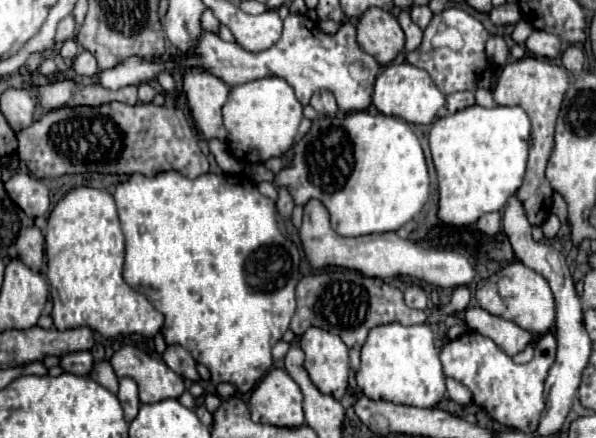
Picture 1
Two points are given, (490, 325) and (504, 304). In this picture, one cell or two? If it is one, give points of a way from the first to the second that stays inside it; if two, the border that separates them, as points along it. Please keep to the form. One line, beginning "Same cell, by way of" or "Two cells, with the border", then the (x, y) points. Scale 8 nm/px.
Two cells, with the border (476, 303), (486, 312), (504, 318), (504, 320), (511, 320), (518, 324), (518, 326), (539, 336)

